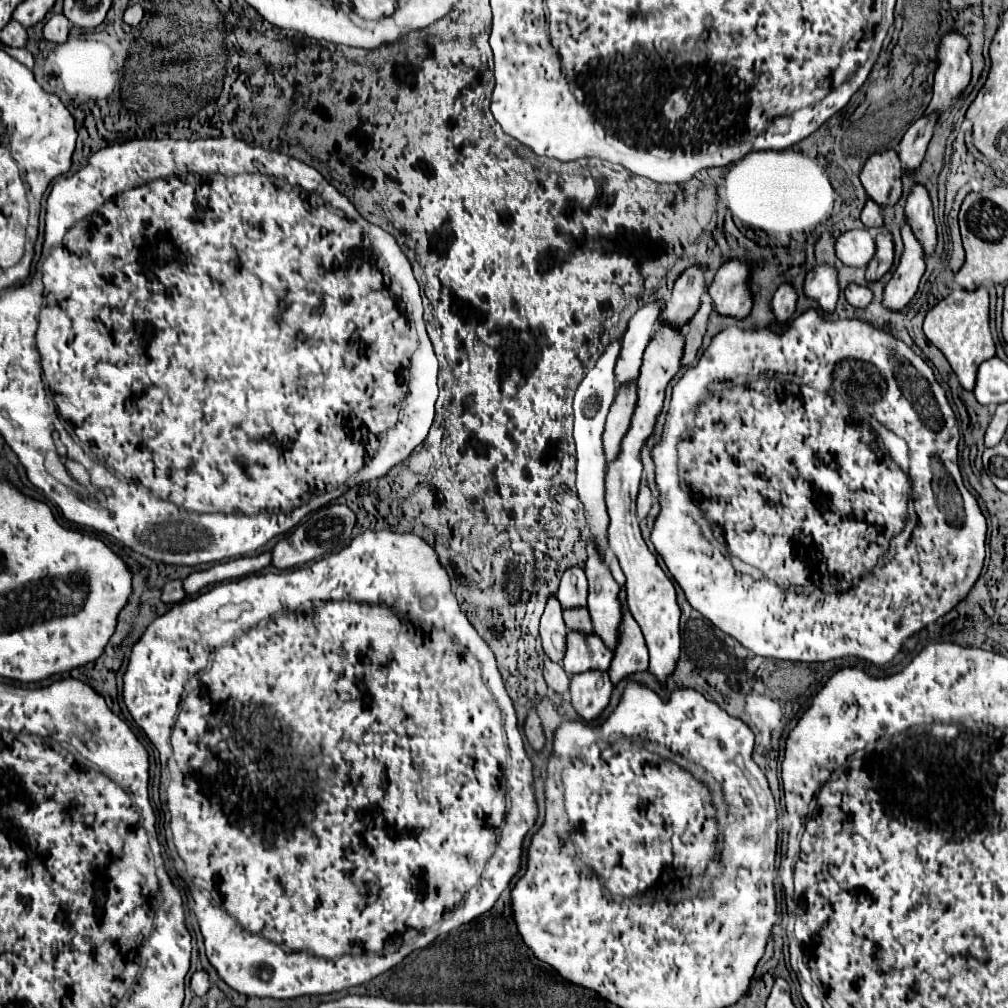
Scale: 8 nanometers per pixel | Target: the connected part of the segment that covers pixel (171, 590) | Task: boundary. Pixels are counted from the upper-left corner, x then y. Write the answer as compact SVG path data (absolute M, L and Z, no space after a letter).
M171 580L171 582L165 584L163 596L161 596L163 602L177 604L177 602L183 602L185 598L187 598L187 592L183 590L183 580Z

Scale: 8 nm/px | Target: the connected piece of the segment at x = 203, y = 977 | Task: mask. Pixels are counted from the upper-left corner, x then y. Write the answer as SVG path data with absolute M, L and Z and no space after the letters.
M197 970L191 976L191 988L193 988L193 992L197 996L203 996L209 990L209 974L205 970Z

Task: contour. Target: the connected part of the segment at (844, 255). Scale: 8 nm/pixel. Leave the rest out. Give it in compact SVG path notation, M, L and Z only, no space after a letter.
M867 228L849 230L837 238L835 252L837 258L847 266L865 266L875 256L875 238Z

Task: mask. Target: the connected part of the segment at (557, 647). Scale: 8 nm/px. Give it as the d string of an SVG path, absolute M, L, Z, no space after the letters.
M551 594L547 598L545 604L545 612L541 616L541 642L543 642L543 650L545 654L553 660L553 662L561 662L565 656L565 634L567 634L567 626L563 622L563 614L561 614L561 606L559 600Z

